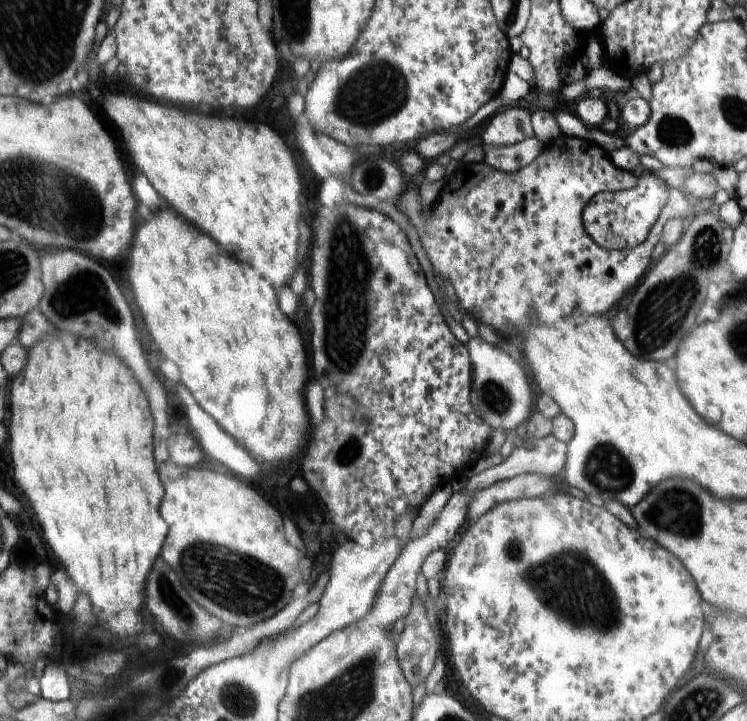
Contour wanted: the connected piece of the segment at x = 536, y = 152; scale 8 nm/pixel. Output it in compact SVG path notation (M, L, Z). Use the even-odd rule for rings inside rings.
M532 135L514 144L492 146L492 148L483 145L483 148L484 163L510 174L534 162L544 152L544 143Z

